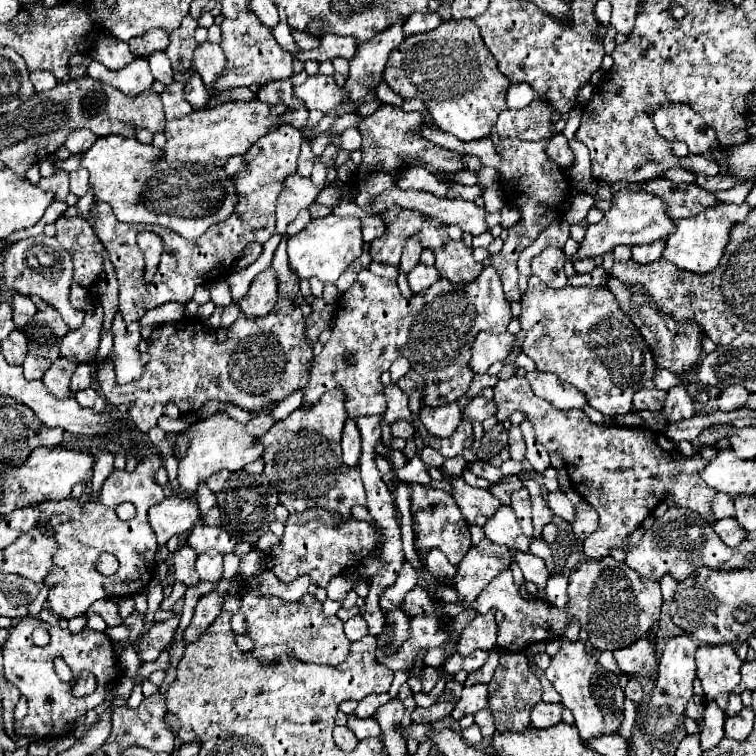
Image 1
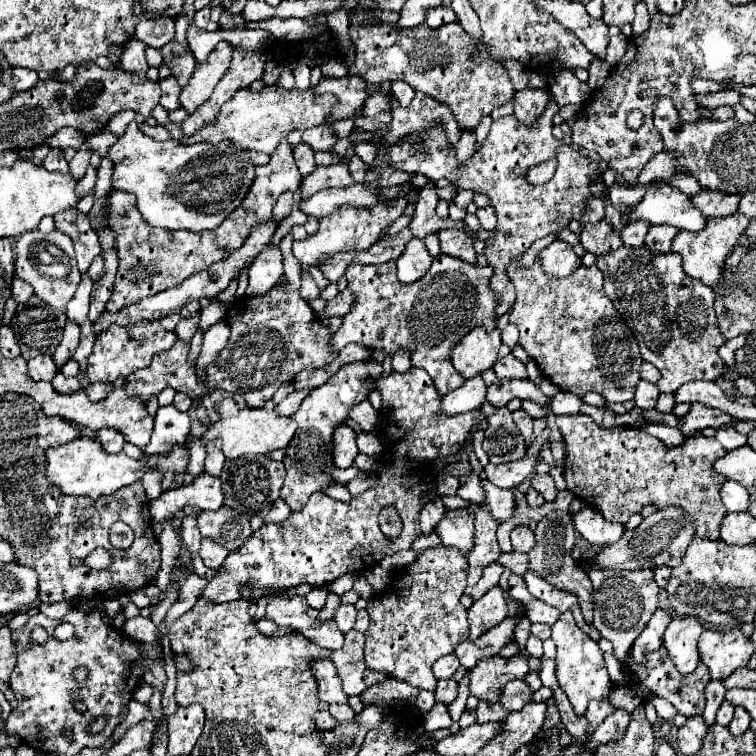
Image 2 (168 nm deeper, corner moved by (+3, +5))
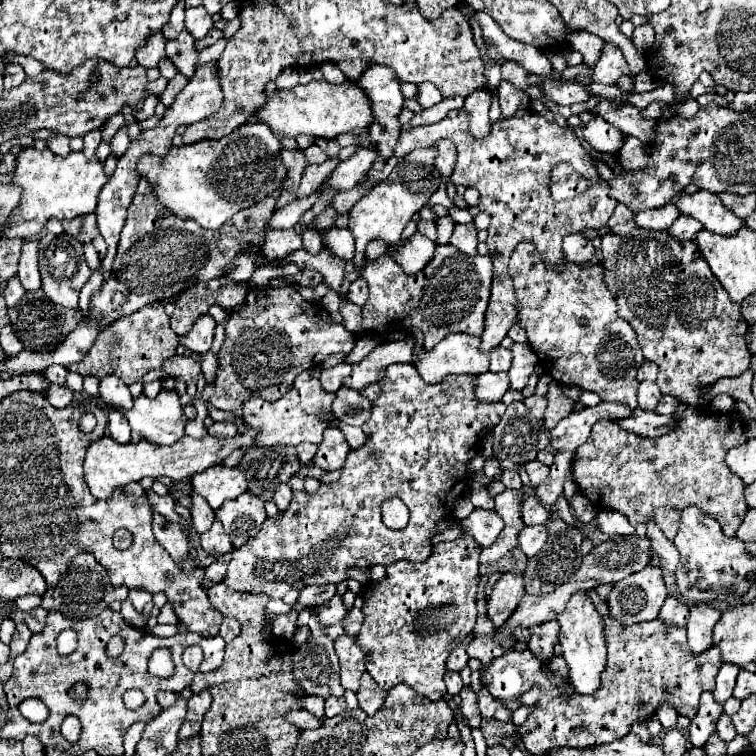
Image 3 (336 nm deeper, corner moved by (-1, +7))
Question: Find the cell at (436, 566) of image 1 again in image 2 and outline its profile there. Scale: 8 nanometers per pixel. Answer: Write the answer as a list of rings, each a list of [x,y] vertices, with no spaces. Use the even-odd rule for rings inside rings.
[[[440,498],[428,502],[422,512],[420,512],[420,526],[422,526],[422,532],[424,534],[430,534],[434,530],[434,526],[442,520],[442,514],[446,512],[446,506],[442,504]]]

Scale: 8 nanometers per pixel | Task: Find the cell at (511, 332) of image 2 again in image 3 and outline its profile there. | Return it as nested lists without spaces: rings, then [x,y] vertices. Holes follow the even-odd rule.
[[[514,344],[512,346],[512,368],[508,372],[510,376],[510,390],[522,390],[534,372],[534,364],[538,362],[538,356],[534,356],[534,350],[528,344]]]

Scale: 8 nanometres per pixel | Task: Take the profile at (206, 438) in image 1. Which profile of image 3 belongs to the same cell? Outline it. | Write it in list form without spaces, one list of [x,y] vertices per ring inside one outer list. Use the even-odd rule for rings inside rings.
[[[292,388],[290,392],[286,392],[286,396],[282,396],[274,404],[264,402],[260,398],[246,400],[242,404],[242,416],[246,420],[246,426],[256,430],[254,442],[260,448],[270,448],[270,446],[278,446],[278,444],[280,446],[298,446],[300,442],[320,444],[322,442],[322,432],[328,428],[328,424],[322,422],[320,416],[316,416],[316,414],[304,414],[300,410],[300,396],[298,396],[296,388]]]

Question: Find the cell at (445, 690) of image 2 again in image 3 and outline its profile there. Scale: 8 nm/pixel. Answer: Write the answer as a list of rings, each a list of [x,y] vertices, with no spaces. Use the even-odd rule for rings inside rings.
[[[446,672],[444,674],[444,682],[446,682],[446,688],[448,688],[448,694],[450,696],[458,696],[458,692],[462,690],[462,678],[460,678],[460,674],[458,672]]]

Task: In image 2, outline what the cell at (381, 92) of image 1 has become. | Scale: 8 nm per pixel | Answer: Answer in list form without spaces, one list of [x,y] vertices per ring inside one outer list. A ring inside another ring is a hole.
[[[392,82],[392,94],[398,98],[400,106],[410,106],[416,90],[410,88],[410,84],[406,82]]]

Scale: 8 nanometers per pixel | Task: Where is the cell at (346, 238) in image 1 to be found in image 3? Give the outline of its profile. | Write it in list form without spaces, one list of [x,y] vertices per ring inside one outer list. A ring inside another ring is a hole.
[[[416,148],[410,154],[406,154],[398,166],[394,168],[392,176],[386,178],[386,182],[378,184],[378,188],[372,188],[370,194],[366,194],[362,200],[358,200],[352,210],[348,212],[348,230],[352,232],[356,240],[356,265],[354,272],[346,279],[350,282],[360,277],[360,268],[364,267],[366,246],[374,240],[396,244],[400,240],[400,234],[404,226],[410,222],[414,212],[420,212],[426,200],[438,190],[438,172],[434,168],[434,148]]]

